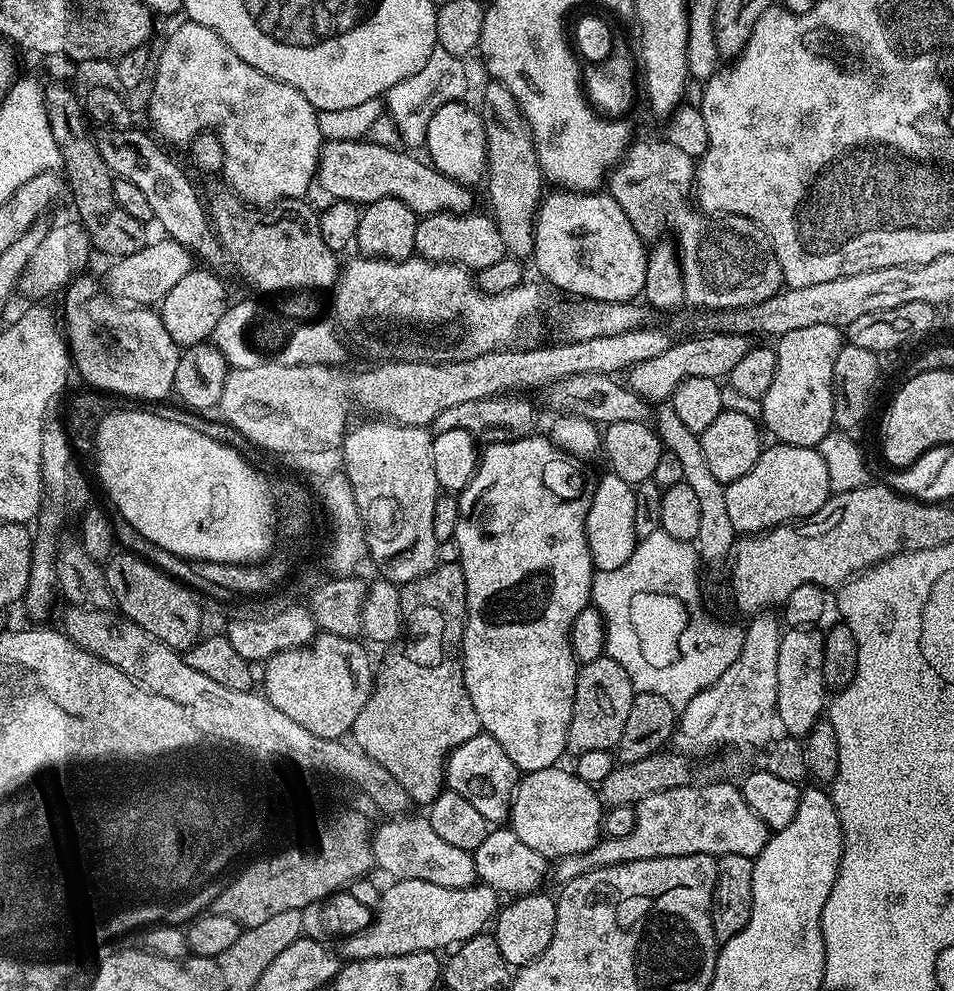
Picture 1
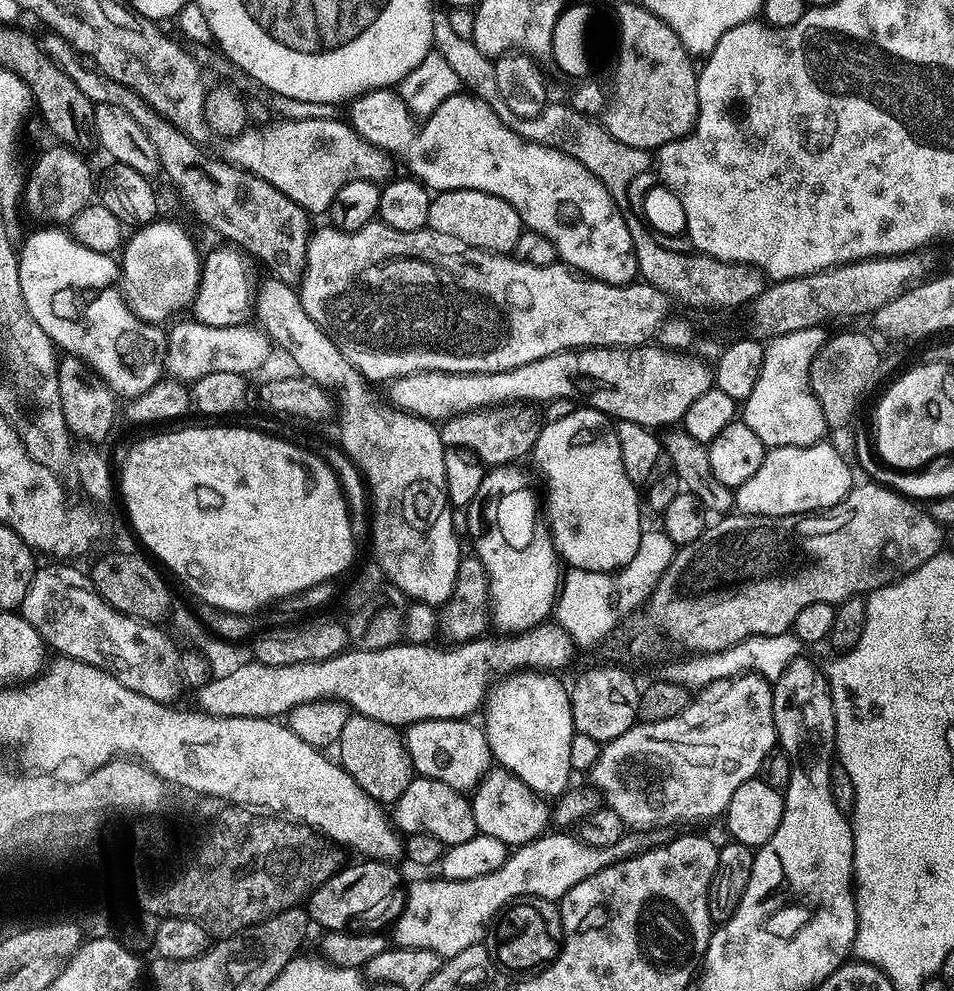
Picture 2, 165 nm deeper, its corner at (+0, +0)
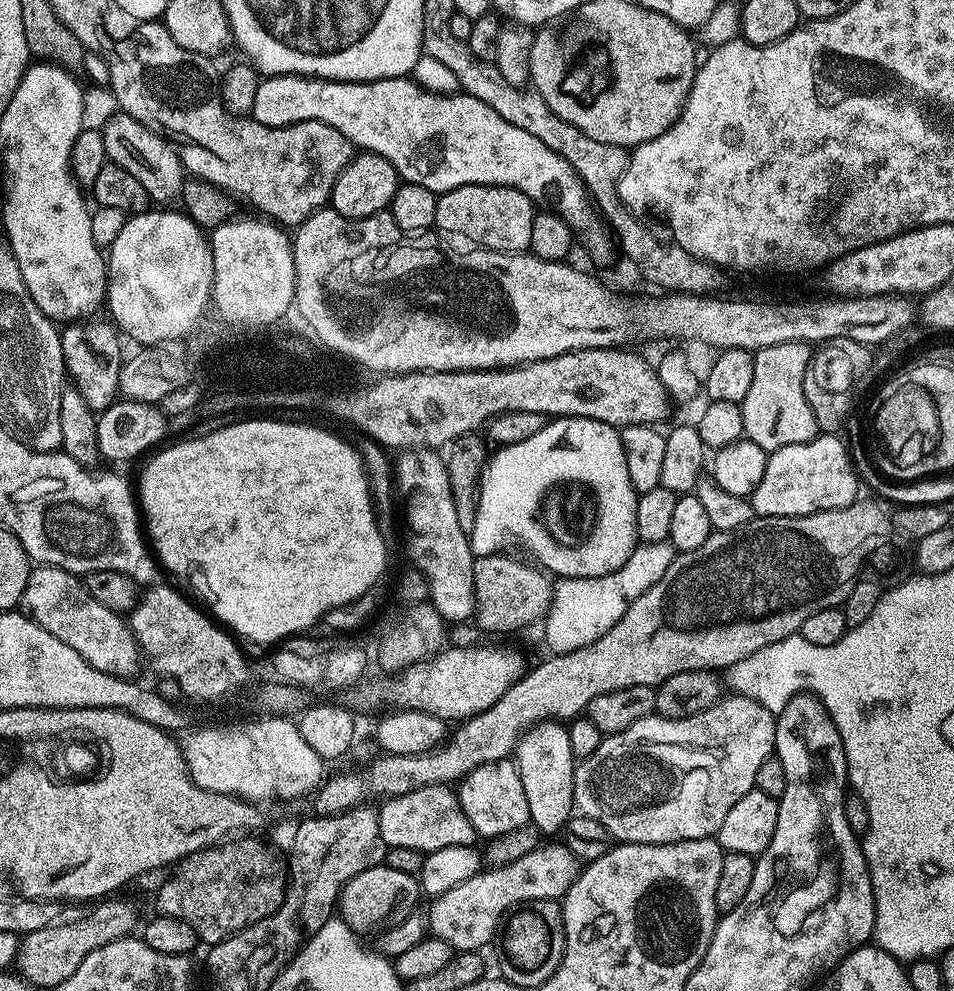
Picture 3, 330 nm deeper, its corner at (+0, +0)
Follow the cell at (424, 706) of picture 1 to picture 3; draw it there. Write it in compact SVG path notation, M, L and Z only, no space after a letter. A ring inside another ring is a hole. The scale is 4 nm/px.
M497 554L474 559L474 616L488 632L516 632L531 624L539 625L552 605L553 581L539 567L523 564L512 556L515 555Z

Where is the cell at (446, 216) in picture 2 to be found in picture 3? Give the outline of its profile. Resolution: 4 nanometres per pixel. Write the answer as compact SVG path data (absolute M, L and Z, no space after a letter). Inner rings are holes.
M467 184L439 193L436 200L435 227L441 233L453 232L456 236L465 236L469 245L495 252L524 254L529 251L534 201L525 192L497 184Z

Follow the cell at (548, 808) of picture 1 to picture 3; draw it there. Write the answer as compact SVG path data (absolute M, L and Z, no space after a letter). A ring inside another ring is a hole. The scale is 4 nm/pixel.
M511 759L495 760L493 764L480 764L473 768L458 784L460 805L470 818L477 837L491 838L506 834L529 823L530 802L526 802L526 790L522 790L520 771Z

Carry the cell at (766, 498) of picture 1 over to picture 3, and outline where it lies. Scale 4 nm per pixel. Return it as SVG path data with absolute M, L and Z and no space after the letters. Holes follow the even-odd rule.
M817 435L815 440L799 444L798 446L782 446L777 452L771 453L766 462L766 474L762 474L762 482L758 482L758 486L752 492L750 497L752 502L752 510L756 516L805 516L806 514L814 514L815 512L825 512L826 510L838 510L845 508L851 504L857 503L858 496L856 491L859 490L860 484L856 481L856 472L852 469L852 462L854 466L853 457L850 455L849 449L846 447L845 441L839 435Z

